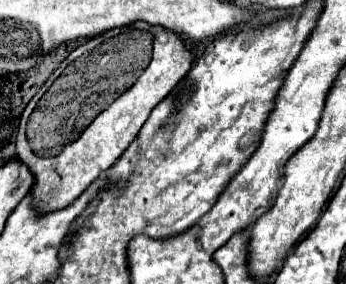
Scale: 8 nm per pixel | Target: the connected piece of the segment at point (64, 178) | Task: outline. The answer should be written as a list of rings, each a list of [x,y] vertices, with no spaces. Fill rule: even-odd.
[[[154,26],[154,46],[150,54],[150,66],[138,74],[138,82],[134,82],[126,94],[118,94],[118,98],[114,98],[114,102],[110,102],[110,106],[106,106],[106,110],[102,110],[102,114],[98,114],[98,118],[94,118],[94,122],[90,122],[90,126],[86,126],[86,130],[82,130],[82,134],[78,134],[78,138],[70,142],[66,150],[62,150],[62,154],[54,154],[54,158],[38,158],[38,154],[30,150],[30,142],[16,142],[18,160],[24,162],[36,176],[32,198],[40,212],[52,212],[68,206],[102,172],[106,172],[138,136],[152,108],[172,92],[172,88],[190,72],[192,62],[196,60],[194,52],[184,44],[184,40],[162,26]]]

